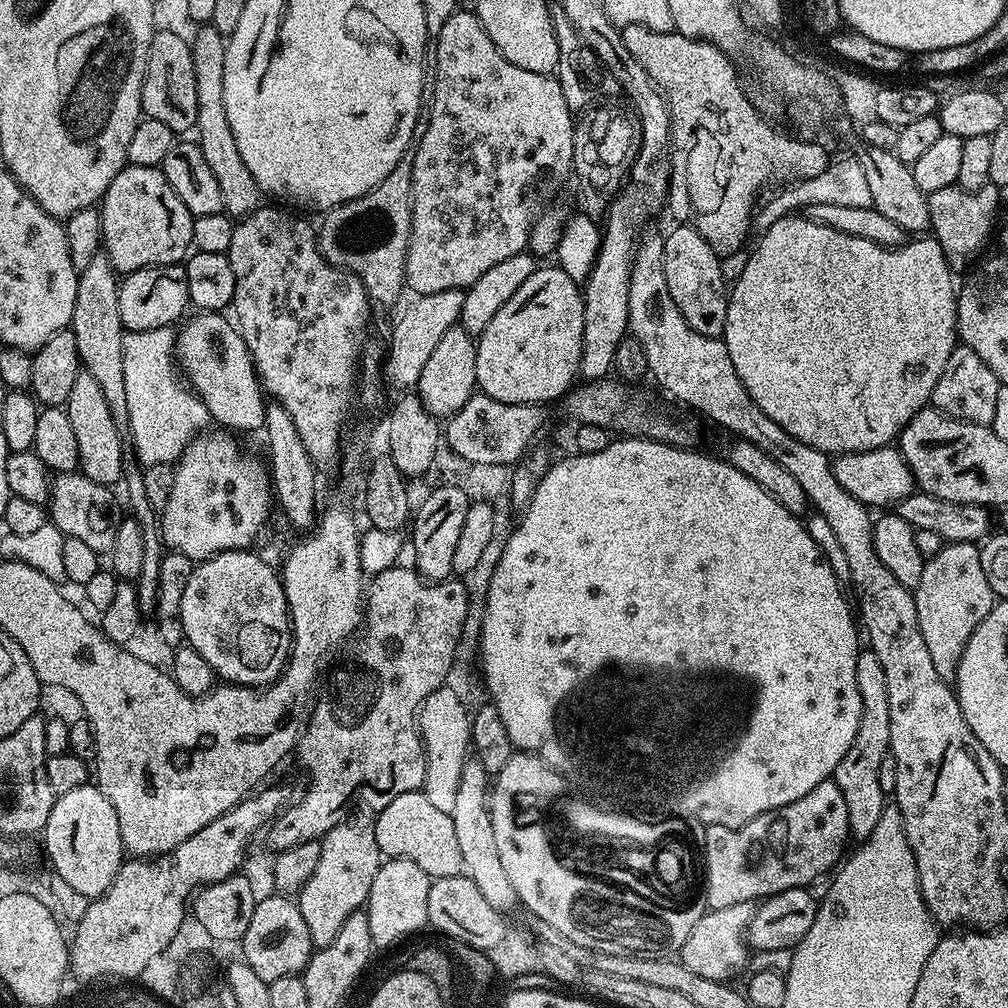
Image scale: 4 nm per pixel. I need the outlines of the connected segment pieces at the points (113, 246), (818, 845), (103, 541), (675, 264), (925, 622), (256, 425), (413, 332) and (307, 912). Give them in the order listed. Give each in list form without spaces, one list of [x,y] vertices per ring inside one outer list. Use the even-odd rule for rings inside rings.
[[[128,164],[112,179],[99,205],[102,218],[102,250],[117,273],[127,274],[155,264],[178,264],[192,248],[194,217],[174,194],[166,174],[159,167]]]
[[[832,778],[814,786],[810,794],[770,810],[741,828],[707,825],[702,859],[708,908],[747,900],[759,902],[782,890],[812,886],[823,872],[831,873],[841,863],[844,847],[850,844],[849,826],[846,798]]]
[[[61,472],[51,481],[50,499],[46,505],[51,523],[70,538],[79,538],[90,550],[101,554],[111,553],[114,538],[122,519],[120,504],[111,487],[86,478],[83,472]]]
[[[683,222],[675,225],[672,233],[664,236],[664,261],[666,262],[666,286],[670,290],[670,298],[674,298],[674,306],[686,318],[686,322],[698,334],[723,337],[728,313],[728,296],[726,282],[722,278],[721,257],[716,251],[694,230]]]
[[[948,542],[934,558],[924,562],[922,582],[914,590],[916,609],[918,610],[918,626],[922,630],[922,638],[926,638],[926,650],[930,650],[930,659],[934,662],[934,670],[938,670],[938,678],[949,682],[955,681],[958,662],[962,662],[962,650],[966,650],[966,642],[974,630],[990,614],[992,605],[998,597],[992,591],[990,582],[986,582],[986,570],[982,570],[980,548],[975,543]]]
[[[200,312],[185,326],[179,329],[176,338],[176,358],[179,371],[183,379],[187,381],[193,392],[200,397],[200,401],[208,407],[208,415],[216,420],[221,429],[231,430],[233,433],[257,432],[264,426],[264,409],[266,396],[260,387],[260,377],[252,362],[252,356],[248,353],[246,342],[240,336],[240,329],[235,323],[228,324],[227,315],[219,312]]]
[[[461,289],[438,290],[438,294],[426,294],[416,296],[413,304],[401,314],[392,328],[390,348],[388,356],[384,360],[384,372],[389,380],[396,386],[408,390],[415,387],[418,378],[421,377],[422,369],[430,358],[431,351],[438,346],[442,334],[446,330],[457,327],[460,315],[462,314],[462,302],[464,292]]]
[[[350,815],[322,837],[318,866],[310,874],[310,882],[298,893],[302,919],[310,929],[313,949],[330,946],[338,930],[342,930],[342,922],[367,905],[370,886],[374,886],[374,874],[378,874],[381,863],[376,821],[371,815]]]

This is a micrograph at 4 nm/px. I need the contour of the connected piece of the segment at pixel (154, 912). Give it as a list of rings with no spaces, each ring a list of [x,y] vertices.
[[[261,787],[255,794],[241,800],[229,812],[214,818],[210,826],[202,826],[198,834],[190,834],[190,838],[186,838],[182,846],[170,850],[166,855],[125,859],[114,882],[110,882],[107,890],[89,903],[82,918],[74,924],[76,934],[70,938],[71,971],[84,982],[99,982],[103,976],[117,976],[120,980],[133,981],[140,977],[149,961],[157,957],[159,951],[174,944],[174,938],[184,924],[184,912],[186,916],[197,889],[205,884],[222,882],[243,869],[240,867],[244,864],[248,843],[255,838],[256,832],[262,831],[279,814],[280,807],[288,800],[286,789],[268,787]]]

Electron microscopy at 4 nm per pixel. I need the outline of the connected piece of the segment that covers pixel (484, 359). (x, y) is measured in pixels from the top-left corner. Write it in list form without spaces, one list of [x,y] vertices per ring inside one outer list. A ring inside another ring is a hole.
[[[551,266],[552,268],[537,267],[534,274],[530,274],[530,278],[526,278],[526,282],[522,282],[522,286],[518,286],[517,292],[510,298],[510,302],[506,302],[506,306],[502,306],[502,310],[498,310],[498,314],[494,314],[494,318],[490,318],[490,326],[486,326],[486,330],[482,330],[476,340],[476,386],[483,395],[494,398],[498,402],[510,402],[511,404],[538,404],[548,406],[551,400],[556,400],[565,395],[573,387],[574,381],[577,379],[580,370],[580,355],[582,354],[582,334],[584,324],[584,298],[582,295],[581,285],[575,284],[574,281],[563,272],[559,266]]]

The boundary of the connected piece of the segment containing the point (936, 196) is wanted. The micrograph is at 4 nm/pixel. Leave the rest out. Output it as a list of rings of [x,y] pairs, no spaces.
[[[991,182],[982,186],[982,190],[977,192],[951,184],[946,186],[946,190],[927,193],[930,232],[942,246],[942,254],[946,254],[949,268],[953,270],[964,268],[985,251],[984,243],[987,240],[989,243],[993,239],[994,229],[998,224],[996,211],[1000,208],[1000,196],[1002,196],[1001,189]]]

